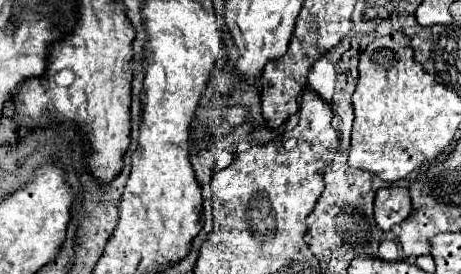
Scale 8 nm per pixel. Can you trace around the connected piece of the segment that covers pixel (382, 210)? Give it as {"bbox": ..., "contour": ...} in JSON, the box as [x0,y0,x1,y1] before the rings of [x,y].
{"bbox":[375,186,411,230],"contour":[[[389,186],[379,188],[375,196],[375,220],[381,230],[391,230],[401,224],[411,212],[411,200],[407,188]]]}

